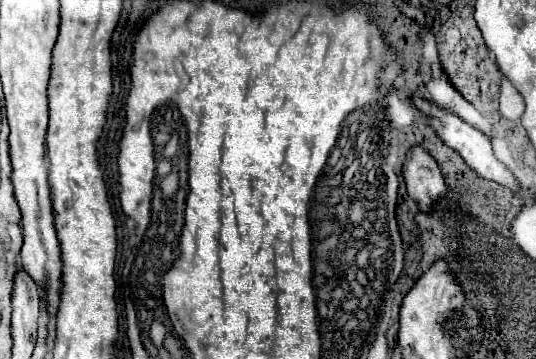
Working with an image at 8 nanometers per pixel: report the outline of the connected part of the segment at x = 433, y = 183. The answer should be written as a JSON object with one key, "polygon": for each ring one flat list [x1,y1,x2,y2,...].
{"polygon":[[414,146,408,150,402,166,402,176,408,194,420,204,424,212,430,210,434,200,446,192,438,162,422,146]]}

